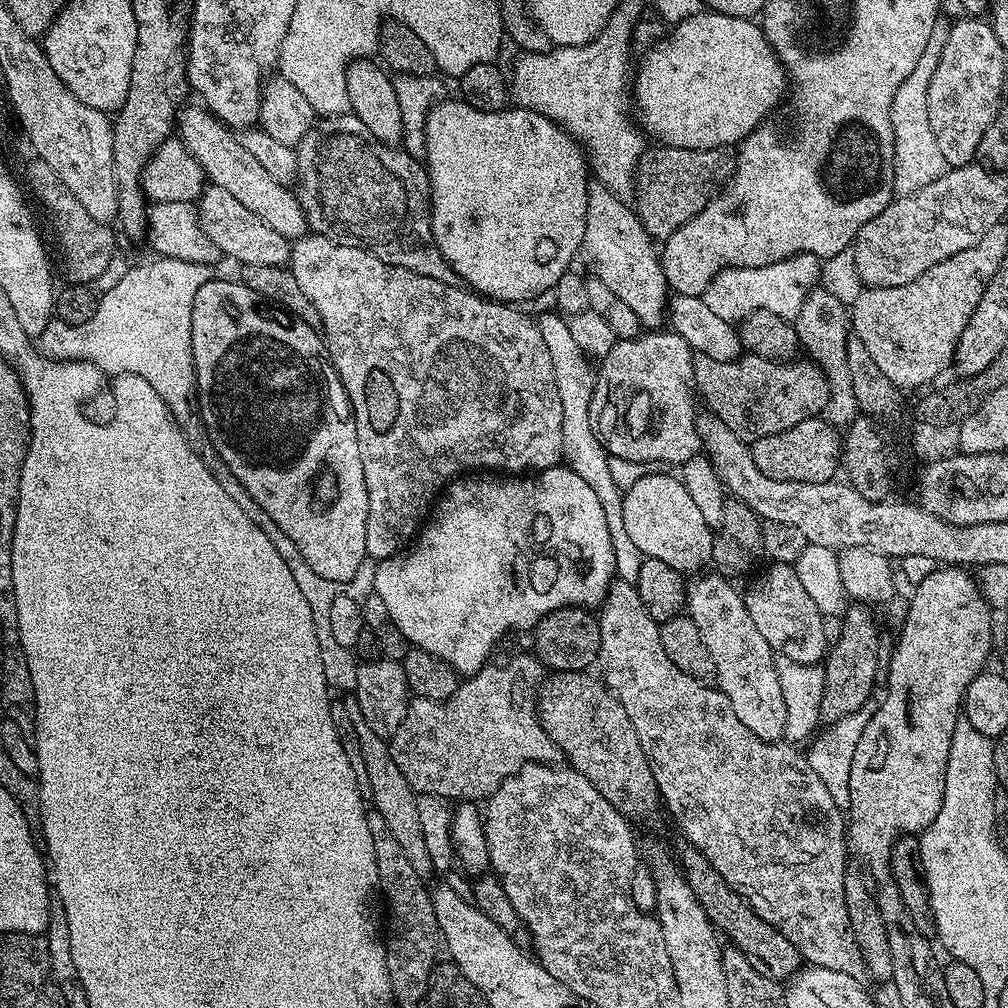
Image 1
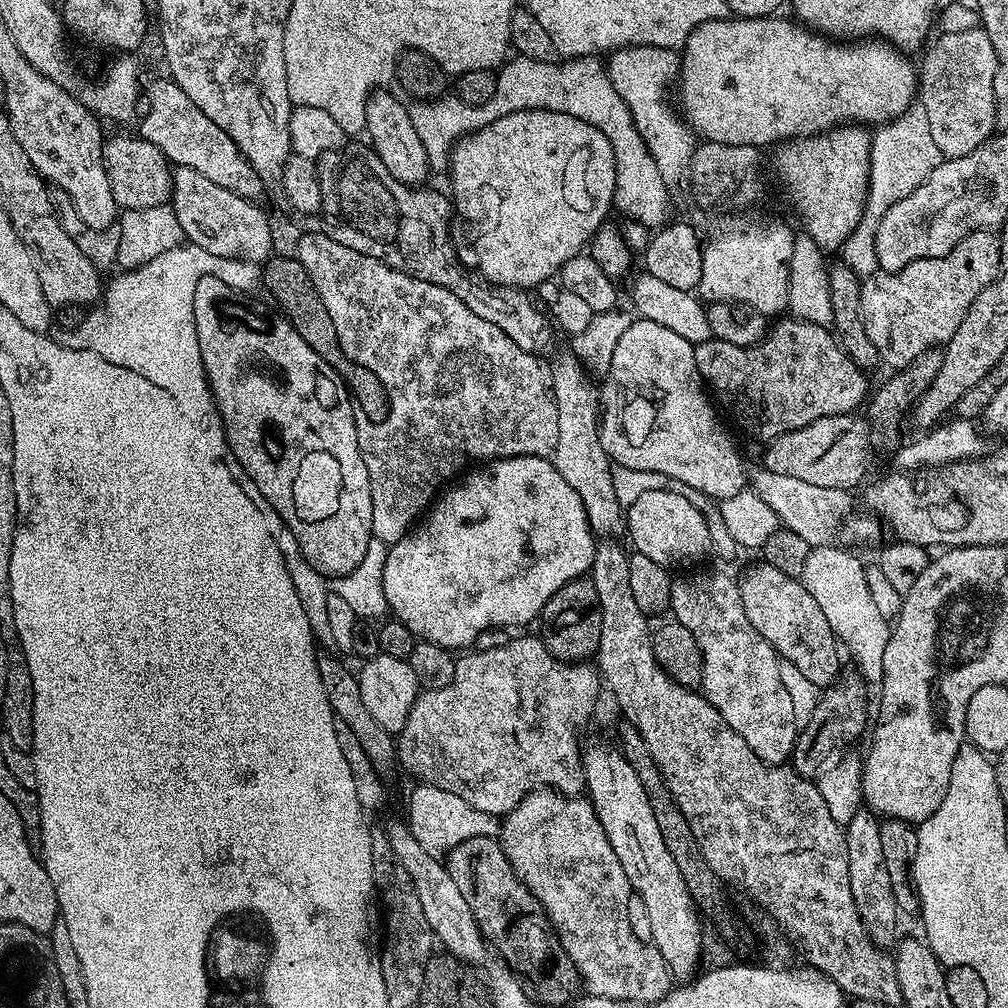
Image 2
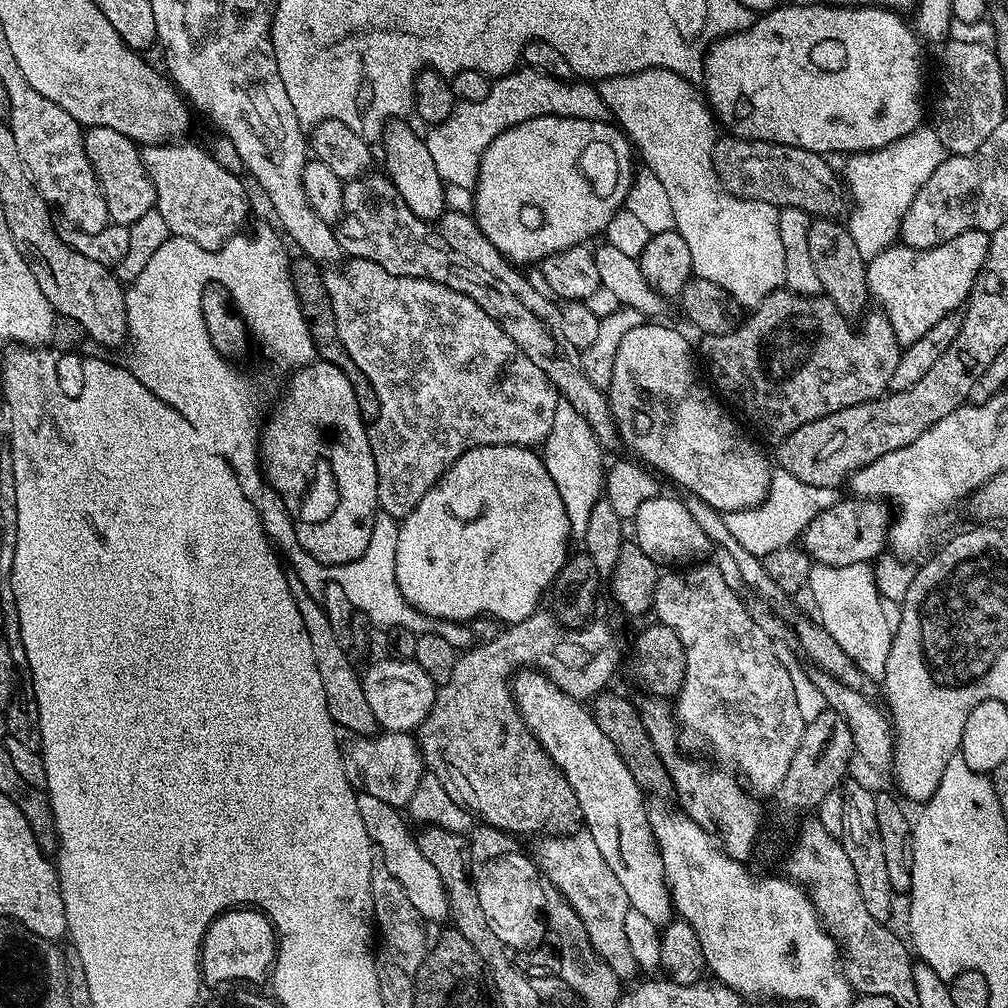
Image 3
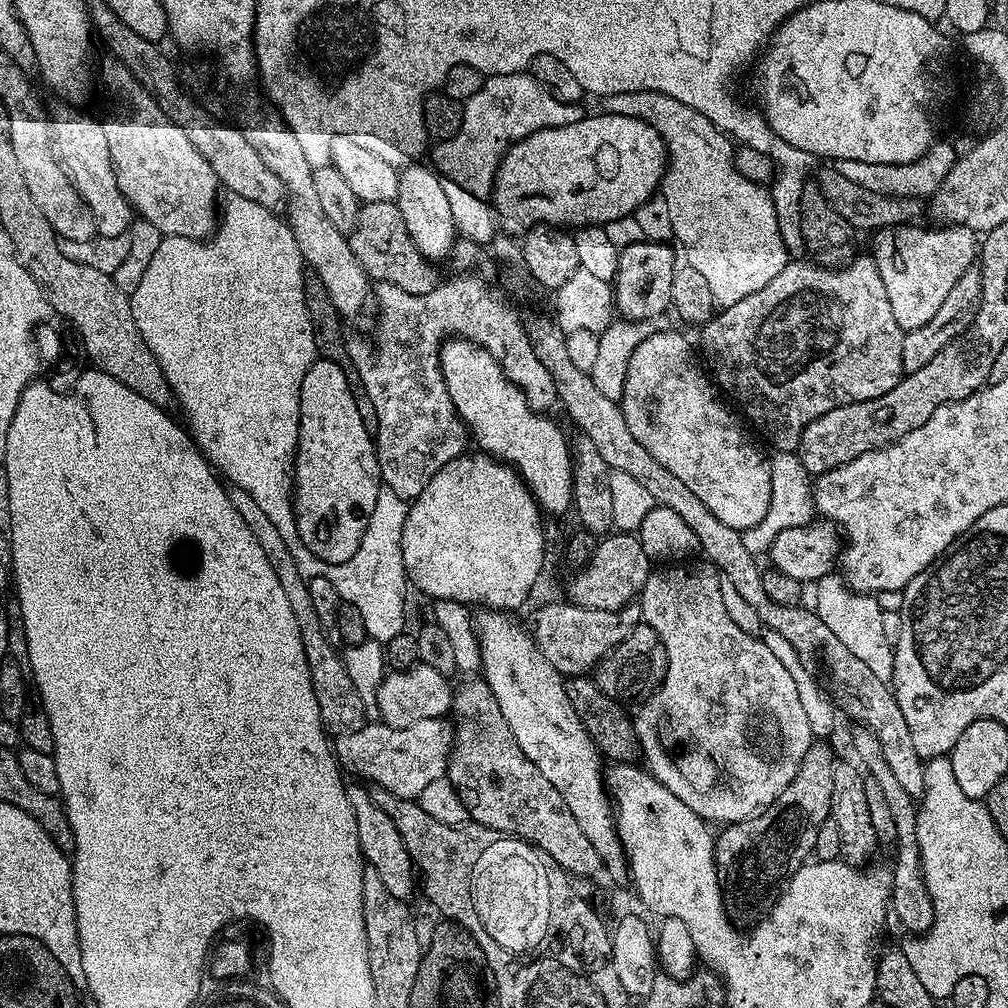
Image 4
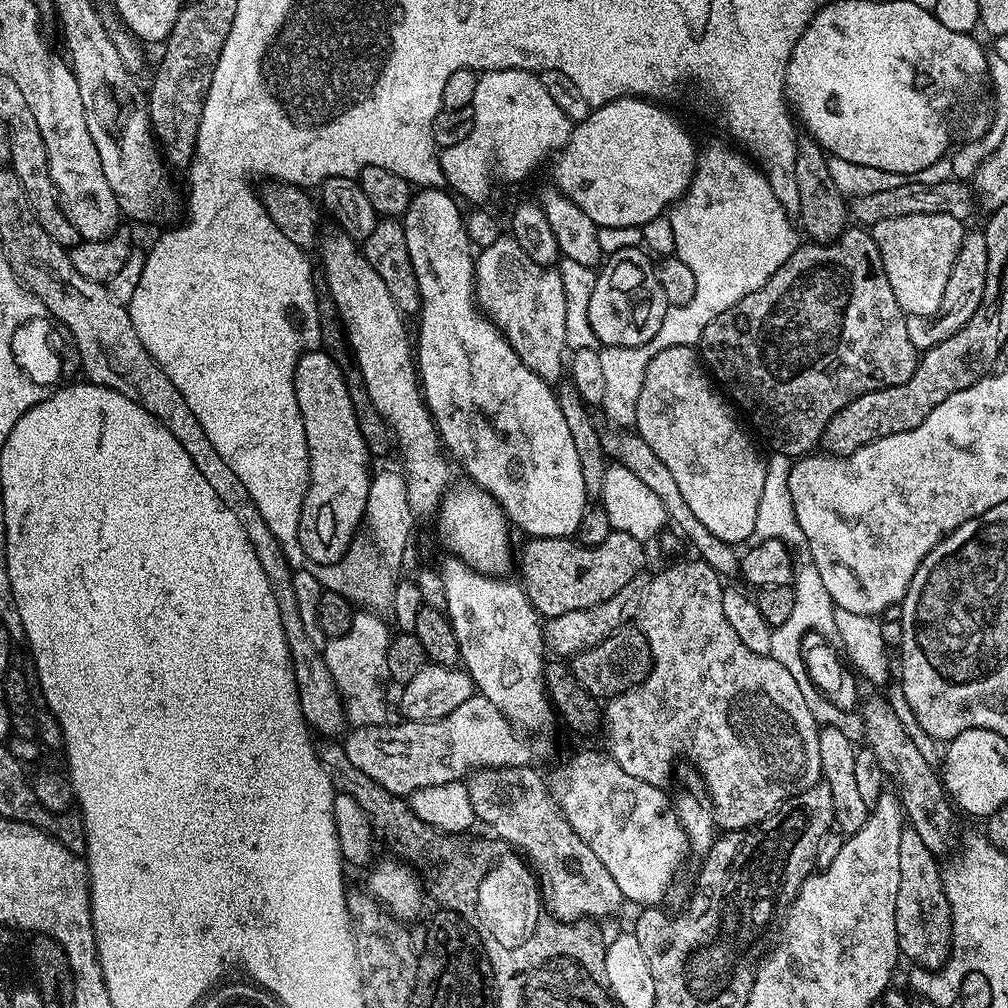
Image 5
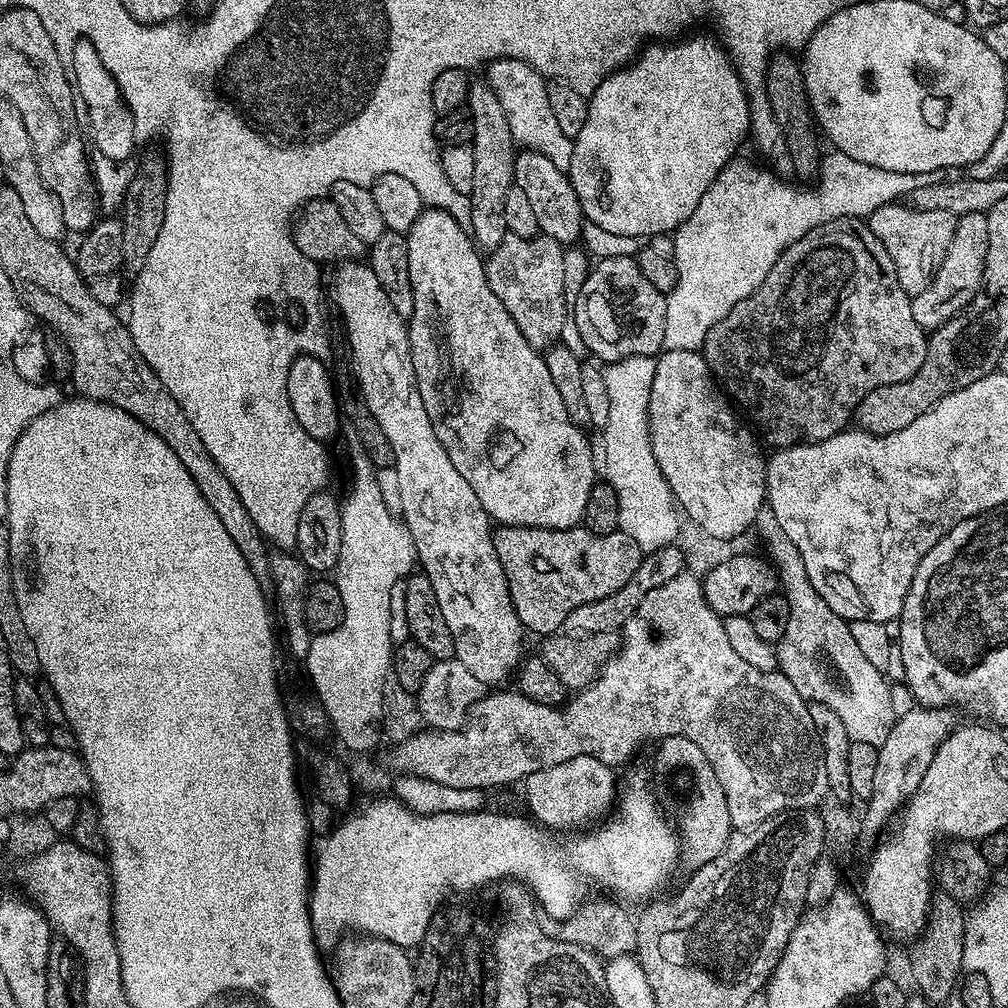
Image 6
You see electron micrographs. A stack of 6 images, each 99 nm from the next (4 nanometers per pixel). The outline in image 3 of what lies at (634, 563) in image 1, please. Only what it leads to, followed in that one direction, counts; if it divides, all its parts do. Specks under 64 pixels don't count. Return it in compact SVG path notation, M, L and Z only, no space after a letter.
M561 398L558 410L554 410L554 426L550 426L550 434L544 439L542 455L546 470L550 470L550 478L554 478L554 486L558 486L562 506L566 508L569 533L583 534L590 522L590 513L604 496L606 452L594 430L590 430L590 422L586 422L586 418L582 418L568 400Z

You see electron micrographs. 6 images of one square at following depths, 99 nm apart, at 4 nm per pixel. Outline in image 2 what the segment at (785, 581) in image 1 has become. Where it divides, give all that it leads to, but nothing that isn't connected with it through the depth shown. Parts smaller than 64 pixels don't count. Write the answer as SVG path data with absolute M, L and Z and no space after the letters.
M757 562L753 568L748 568L744 572L744 577L739 577L740 597L742 598L742 610L746 610L746 618L750 618L750 626L754 626L754 630L758 630L758 634L762 634L762 638L766 638L766 642L770 642L770 646L775 650L777 656L783 658L787 663L794 666L794 670L802 673L802 678L806 678L810 682L814 682L814 686L818 689L825 689L829 684L839 680L842 675L840 669L840 652L842 656L842 648L838 643L834 630L830 630L830 622L826 622L826 614L822 614L822 610L818 607L818 602L814 602L814 598L810 594L810 590L806 590L806 586L797 577L790 574L782 574L782 570L774 570L774 566L763 562Z

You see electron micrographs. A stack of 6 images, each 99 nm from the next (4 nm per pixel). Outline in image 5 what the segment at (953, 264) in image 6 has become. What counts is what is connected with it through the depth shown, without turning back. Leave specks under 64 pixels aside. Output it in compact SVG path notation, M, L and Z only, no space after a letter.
M965 231L954 270L950 270L950 282L946 282L946 294L942 294L942 306L933 316L908 316L906 331L910 334L910 342L914 342L918 350L927 350L938 346L938 342L946 342L950 334L958 334L958 330L962 330L962 326L974 318L978 306L984 300L987 269L988 247L983 231Z

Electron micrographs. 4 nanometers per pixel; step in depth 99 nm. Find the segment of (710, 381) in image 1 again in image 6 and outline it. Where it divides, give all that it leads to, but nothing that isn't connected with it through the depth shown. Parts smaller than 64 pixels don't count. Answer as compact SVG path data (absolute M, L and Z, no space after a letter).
M839 216L838 219L826 222L822 226L814 226L810 234L802 234L802 238L798 238L798 242L791 244L778 258L778 262L774 262L774 270L766 274L762 286L758 286L754 294L742 298L742 302L738 302L738 306L734 306L734 310L730 310L726 318L710 326L704 339L702 355L708 364L708 369L722 385L723 391L737 405L740 403L748 411L749 418L760 427L765 440L763 443L772 444L771 447L777 449L789 448L795 444L813 444L845 431L853 423L856 407L860 405L862 398L866 398L870 390L878 390L878 386L906 382L906 378L913 376L922 366L927 349L926 330L918 326L918 321L914 318L912 296L906 290L902 290L902 282L898 282L898 274L894 270L894 262L886 246L882 246L882 242L874 238L874 234L863 219L855 216Z

